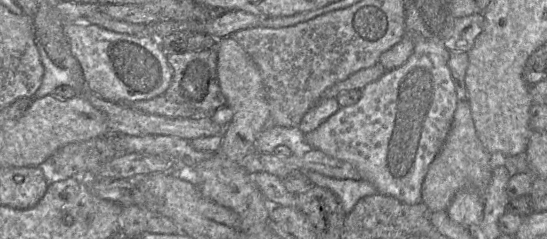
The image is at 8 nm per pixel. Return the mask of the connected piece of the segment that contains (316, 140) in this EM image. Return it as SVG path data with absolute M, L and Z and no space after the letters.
M415 38L414 50L404 64L367 84L355 104L340 107L315 130L304 134L305 140L313 149L352 164L361 180L371 183L378 194L392 196L410 205L421 203L423 180L448 136L458 104L448 67L450 54L441 40Z

